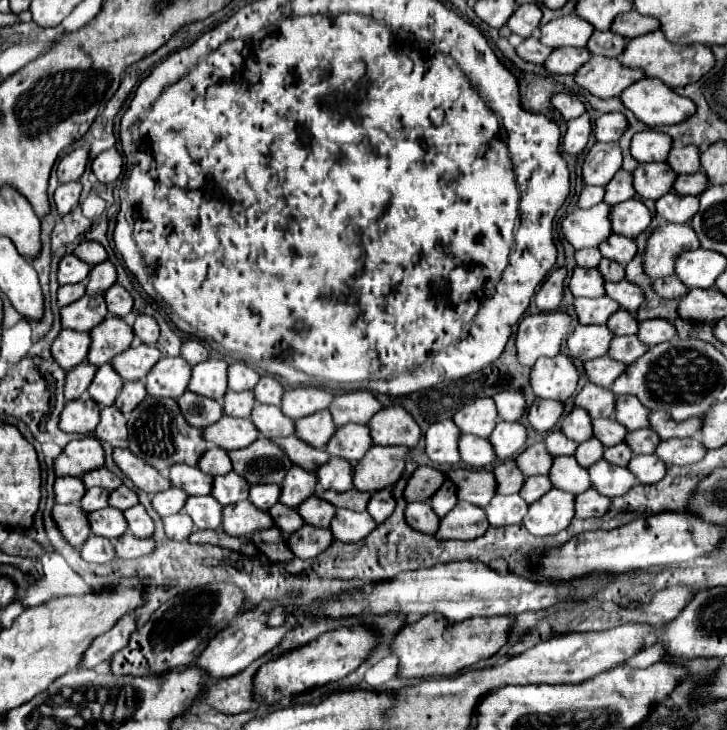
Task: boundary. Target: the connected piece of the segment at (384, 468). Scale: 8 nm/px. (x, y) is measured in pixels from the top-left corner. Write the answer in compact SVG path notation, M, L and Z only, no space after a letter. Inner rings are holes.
M375 445L369 453L355 465L355 487L361 491L381 491L395 485L409 457L409 447L381 447Z

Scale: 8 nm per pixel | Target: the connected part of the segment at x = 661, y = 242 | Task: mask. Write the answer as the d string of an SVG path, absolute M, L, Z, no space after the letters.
M665 223L663 227L657 227L647 241L645 273L651 279L673 275L677 257L683 251L693 251L699 247L697 233L689 225Z

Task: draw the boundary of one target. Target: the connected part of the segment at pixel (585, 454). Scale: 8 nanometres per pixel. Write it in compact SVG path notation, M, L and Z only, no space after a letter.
M591 437L589 441L581 443L581 445L577 447L577 451L575 451L577 461L583 463L585 469L591 467L593 463L597 463L597 461L603 457L603 453L605 453L605 447L601 445L601 441L599 441L597 437Z

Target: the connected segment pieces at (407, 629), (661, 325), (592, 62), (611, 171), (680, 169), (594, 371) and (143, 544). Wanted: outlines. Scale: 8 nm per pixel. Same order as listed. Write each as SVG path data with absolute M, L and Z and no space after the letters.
M425 615L417 623L405 625L391 643L399 657L399 677L447 677L493 657L509 641L515 619L511 617L473 617L473 621L447 623L441 615Z
M665 319L641 321L639 339L647 345L657 345L657 343L663 343L663 341L671 341L675 335L677 335L677 329L673 327L671 321L665 321Z
M593 55L575 75L577 85L587 89L591 95L601 99L617 97L625 91L625 87L643 79L645 73L641 69L629 69L617 59Z
M595 143L583 163L585 185L607 185L621 169L619 143Z
M695 145L673 149L667 157L667 163L677 173L697 173L701 169L701 151Z
M609 355L585 361L585 371L589 375L589 381L595 385L601 385L601 387L611 387L615 383L615 379L621 373L625 373L625 369L627 369L625 363L611 359Z
M127 531L125 535L121 535L117 541L113 541L117 555L131 559L131 557L139 557L139 555L149 555L151 551L155 551L155 539L139 539L135 537L131 531Z

